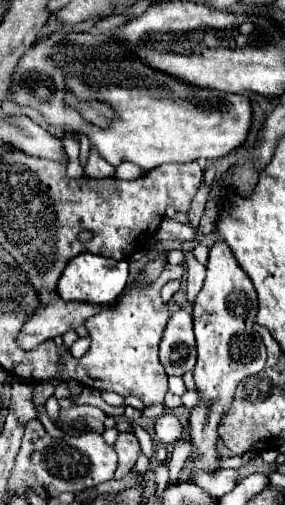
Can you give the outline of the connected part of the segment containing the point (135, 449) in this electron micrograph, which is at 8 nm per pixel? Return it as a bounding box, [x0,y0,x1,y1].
[114,433,140,479]

